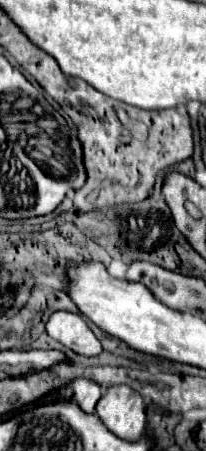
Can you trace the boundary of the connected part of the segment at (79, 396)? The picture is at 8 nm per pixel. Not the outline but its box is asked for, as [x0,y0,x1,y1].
[73,378,101,412]

